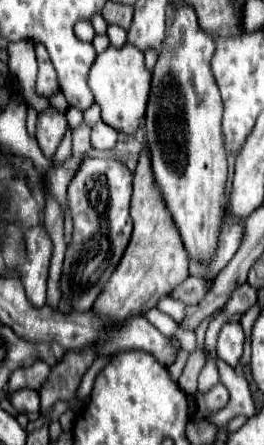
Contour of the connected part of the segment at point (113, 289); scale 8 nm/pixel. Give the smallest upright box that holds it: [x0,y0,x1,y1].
[94,145,188,321]

